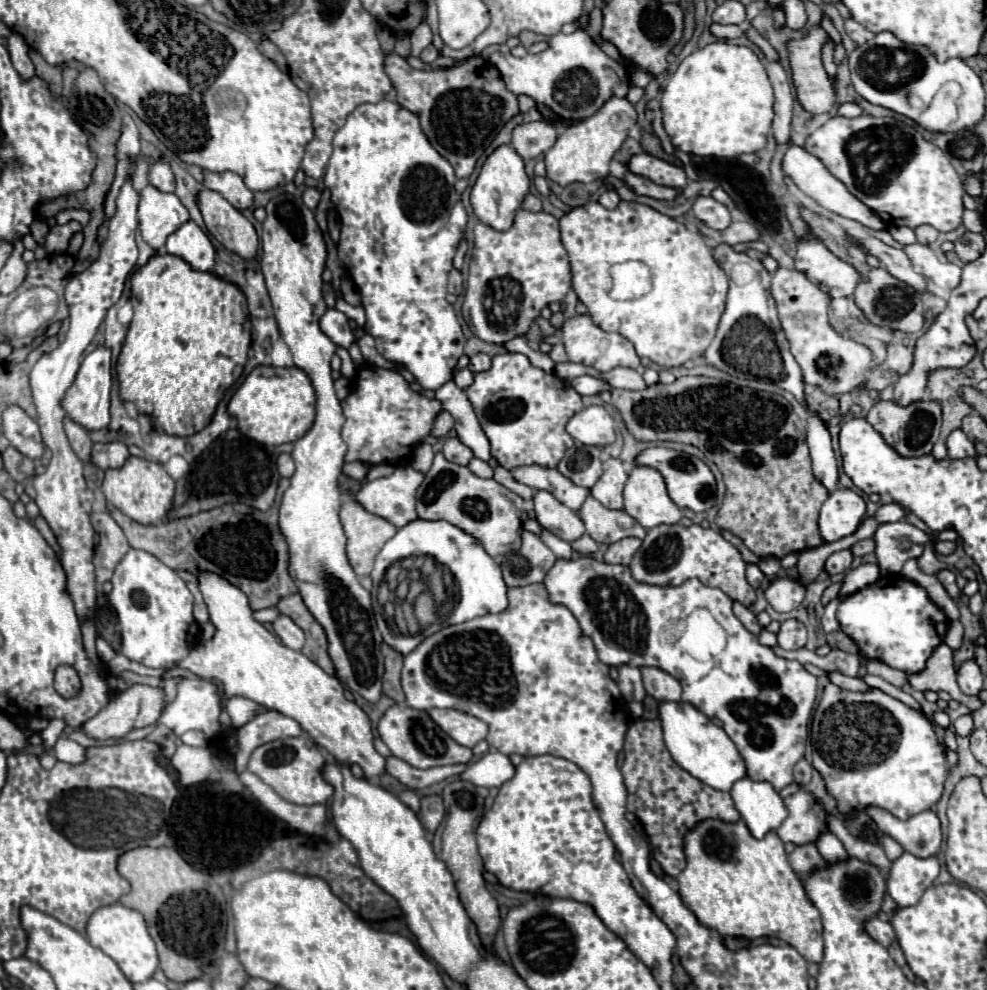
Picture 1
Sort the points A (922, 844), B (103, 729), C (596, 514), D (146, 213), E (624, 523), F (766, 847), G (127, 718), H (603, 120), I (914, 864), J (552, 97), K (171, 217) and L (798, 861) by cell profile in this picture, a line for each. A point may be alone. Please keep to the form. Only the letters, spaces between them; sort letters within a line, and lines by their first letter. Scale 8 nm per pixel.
A
B G
C E
D K
F
H
I
J
L

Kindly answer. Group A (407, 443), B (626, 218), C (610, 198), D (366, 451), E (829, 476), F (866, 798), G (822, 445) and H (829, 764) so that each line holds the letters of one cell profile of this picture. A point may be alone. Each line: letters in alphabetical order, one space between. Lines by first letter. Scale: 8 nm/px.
A D
B
C
E G
F H

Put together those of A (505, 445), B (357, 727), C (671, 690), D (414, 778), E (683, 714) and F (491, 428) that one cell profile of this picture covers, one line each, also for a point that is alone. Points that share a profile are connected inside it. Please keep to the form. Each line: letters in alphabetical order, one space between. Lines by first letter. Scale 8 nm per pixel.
A F
B
C
D
E

